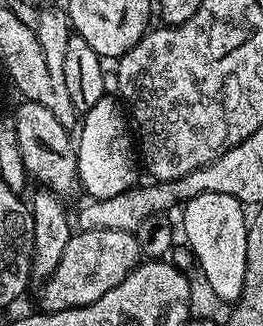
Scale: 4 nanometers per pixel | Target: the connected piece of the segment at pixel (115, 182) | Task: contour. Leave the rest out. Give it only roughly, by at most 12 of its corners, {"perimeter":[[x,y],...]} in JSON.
{"perimeter":[[104,97],[76,131],[78,181],[90,199],[135,186],[127,112]]}

